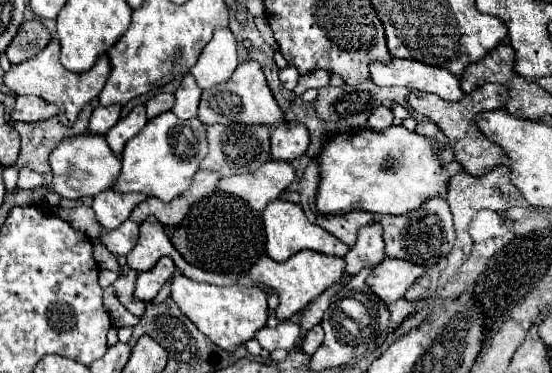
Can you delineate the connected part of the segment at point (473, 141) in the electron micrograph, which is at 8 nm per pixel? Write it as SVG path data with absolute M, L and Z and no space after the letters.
M489 82L489 84L477 86L473 92L465 94L459 102L447 102L447 100L439 98L437 94L427 94L427 92L417 92L417 90L413 90L413 92L407 96L407 102L409 102L409 106L411 106L415 112L427 116L431 122L435 122L435 124L443 130L443 134L449 138L449 144L451 144L451 148L453 148L453 154L455 154L457 162L459 162L469 174L481 176L481 174L493 170L495 166L499 166L505 154L501 152L501 148L497 148L497 144L493 144L491 140L487 140L487 138L477 130L477 126L475 126L473 120L475 120L475 116L477 116L479 112L503 108L507 98L509 98L509 94L505 94L505 86L501 86L501 84L491 84L491 82Z

